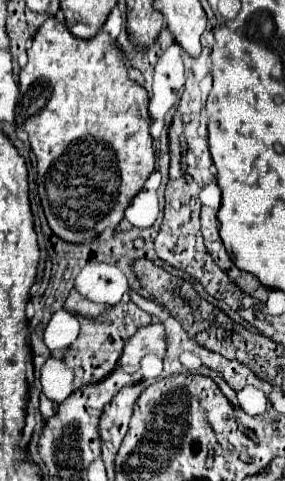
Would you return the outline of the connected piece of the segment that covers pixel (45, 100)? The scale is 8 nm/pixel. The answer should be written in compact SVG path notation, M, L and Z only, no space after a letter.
M50 16L36 32L34 42L28 50L28 64L20 70L20 78L18 78L18 86L20 86L20 96L18 96L18 104L16 104L16 124L22 126L28 134L30 134L30 148L36 154L38 160L38 196L44 208L44 214L48 218L50 228L54 230L56 236L60 236L66 242L84 242L90 244L94 236L102 234L106 228L116 228L118 222L124 218L124 210L126 206L132 202L132 198L144 188L150 172L154 170L156 164L156 152L154 152L154 138L150 136L150 124L152 118L148 114L148 90L142 88L138 82L130 80L128 76L130 68L126 64L124 52L116 46L114 40L110 40L110 34L106 30L100 30L94 38L76 38L68 28L66 22L60 22L56 16Z

